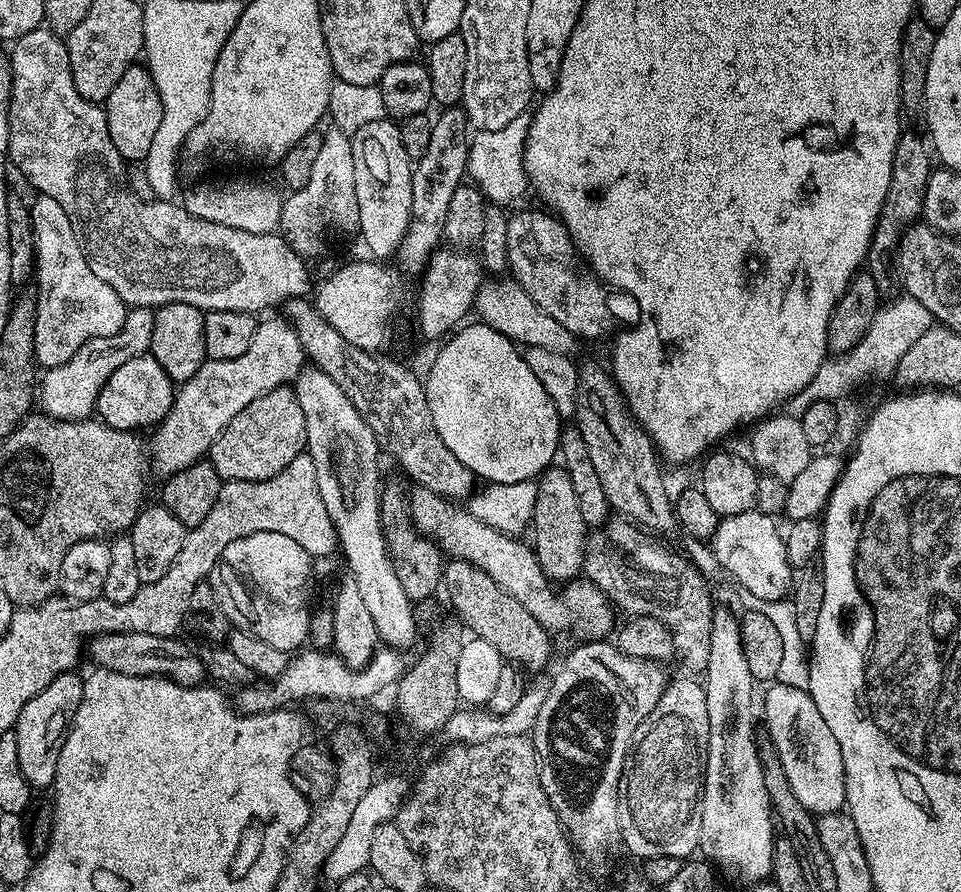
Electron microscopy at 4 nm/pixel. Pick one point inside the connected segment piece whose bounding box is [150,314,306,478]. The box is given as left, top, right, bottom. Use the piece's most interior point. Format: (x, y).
(203, 406)

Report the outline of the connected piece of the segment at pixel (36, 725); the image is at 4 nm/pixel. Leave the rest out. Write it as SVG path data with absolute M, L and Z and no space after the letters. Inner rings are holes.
M73 670L58 674L46 690L41 690L22 706L22 714L16 719L15 733L18 742L18 766L22 766L22 774L33 790L51 789L58 774L58 757L62 755L62 746L68 737L68 729L72 719L76 717L78 706L82 702L85 677Z

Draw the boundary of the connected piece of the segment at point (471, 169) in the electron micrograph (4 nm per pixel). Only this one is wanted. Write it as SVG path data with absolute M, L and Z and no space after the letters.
M525 114L513 118L502 130L486 130L476 132L468 146L467 179L480 189L488 204L509 206L524 191L529 191L528 175L524 169L524 151L526 138L532 125L531 115Z

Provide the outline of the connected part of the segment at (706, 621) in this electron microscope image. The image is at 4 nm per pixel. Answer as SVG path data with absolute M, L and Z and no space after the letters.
M612 518L607 521L607 528L608 532L596 530L589 535L584 553L583 575L595 588L601 588L605 597L617 609L625 608L632 616L658 618L658 622L662 622L672 631L676 651L675 659L681 660L692 671L689 673L703 673L705 666L710 662L710 630L714 611L712 596L708 593L710 584L704 580L698 569L689 563L686 555L671 552L666 545L656 541L659 539L655 535L649 534L645 529L633 524L631 520Z

